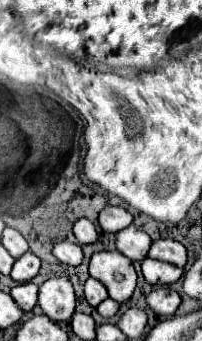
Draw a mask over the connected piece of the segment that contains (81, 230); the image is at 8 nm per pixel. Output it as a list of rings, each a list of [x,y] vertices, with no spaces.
[[[78,219],[74,223],[74,235],[78,239],[78,243],[82,245],[90,245],[90,243],[96,243],[98,241],[98,231],[96,231],[96,225],[88,219]]]

